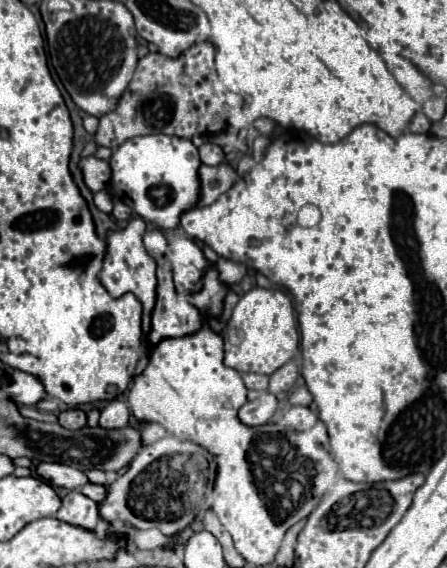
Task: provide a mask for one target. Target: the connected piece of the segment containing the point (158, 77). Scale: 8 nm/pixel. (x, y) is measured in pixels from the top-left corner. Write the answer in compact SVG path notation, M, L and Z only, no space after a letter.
M196 43L176 59L162 53L148 53L142 57L116 109L100 117L94 143L98 147L116 149L126 139L138 135L164 133L192 139L194 135L208 135L226 129L228 101L226 89L220 85L214 69L214 55L216 49L212 43Z

